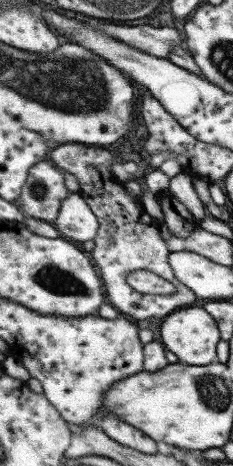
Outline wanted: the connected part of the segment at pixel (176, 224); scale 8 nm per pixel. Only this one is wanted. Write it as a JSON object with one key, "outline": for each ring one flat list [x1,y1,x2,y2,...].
{"outline":[[162,191,157,195,157,201,163,212,163,221,169,232,177,238,185,238,199,227,199,220,194,220,189,210,179,202,170,191]]}

